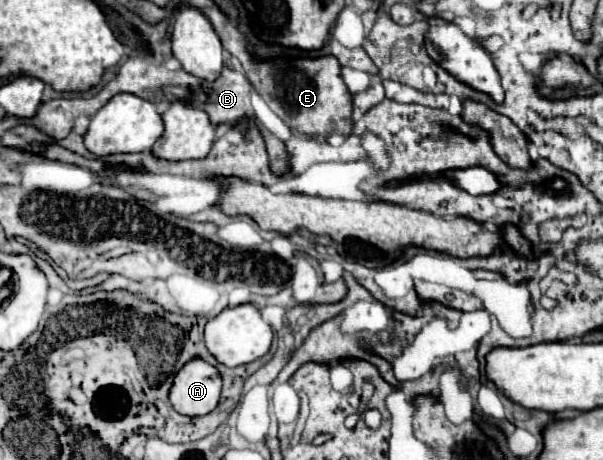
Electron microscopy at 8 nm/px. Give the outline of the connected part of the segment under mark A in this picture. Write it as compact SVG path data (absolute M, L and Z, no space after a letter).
M194 358L178 370L170 390L170 402L180 414L204 416L218 406L220 390L220 372L202 358Z

